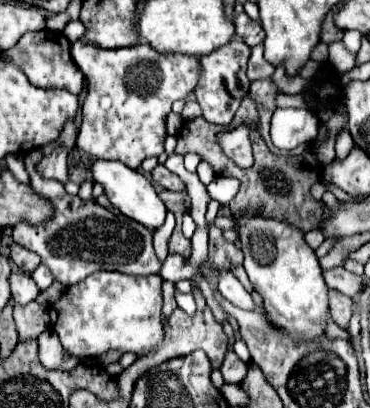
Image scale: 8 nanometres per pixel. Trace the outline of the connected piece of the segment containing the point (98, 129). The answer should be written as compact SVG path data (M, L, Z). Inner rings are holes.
M75 41L71 55L81 73L87 79L87 97L83 103L83 123L77 137L77 149L89 153L93 159L121 161L129 169L137 169L143 159L159 157L163 153L163 141L167 137L165 119L171 113L173 101L187 97L197 85L197 57L187 55L157 55L147 43L121 49L99 49L87 41Z

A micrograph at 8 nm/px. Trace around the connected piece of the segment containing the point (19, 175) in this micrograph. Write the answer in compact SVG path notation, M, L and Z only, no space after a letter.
M7 155L7 169L13 173L13 177L19 181L19 183L29 183L29 175L25 171L25 165L23 165L23 159L21 155Z

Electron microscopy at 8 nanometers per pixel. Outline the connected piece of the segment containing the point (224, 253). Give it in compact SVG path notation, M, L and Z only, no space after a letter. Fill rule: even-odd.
M217 227L209 229L209 263L217 271L225 271L231 265L243 263L243 251L223 237L223 231Z

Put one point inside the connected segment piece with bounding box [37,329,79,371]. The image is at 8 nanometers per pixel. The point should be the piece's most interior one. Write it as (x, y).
(53, 356)

